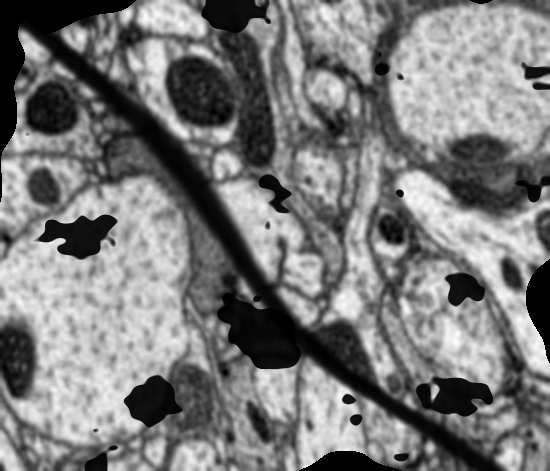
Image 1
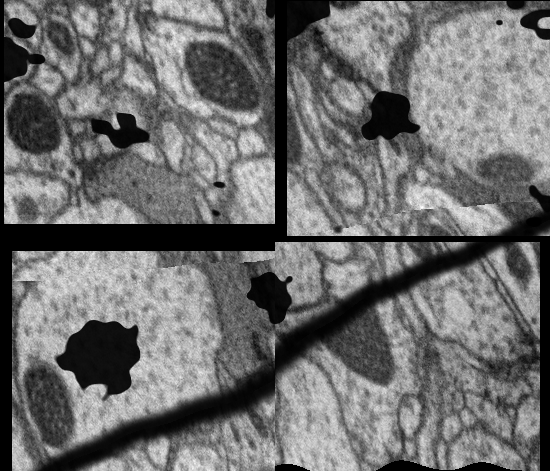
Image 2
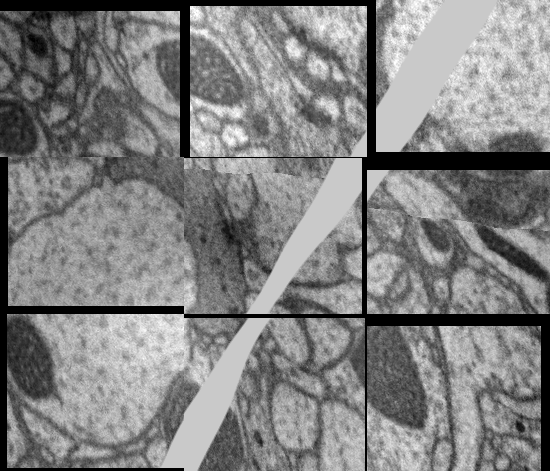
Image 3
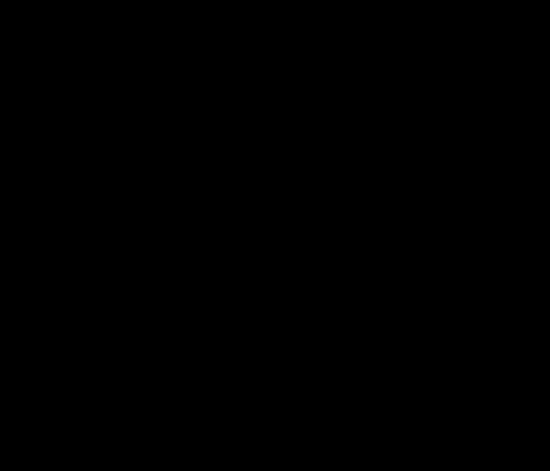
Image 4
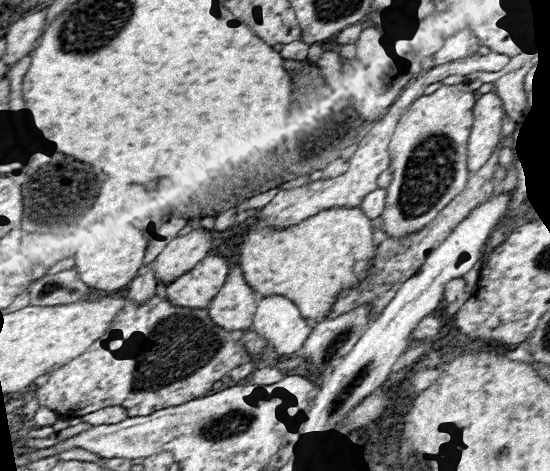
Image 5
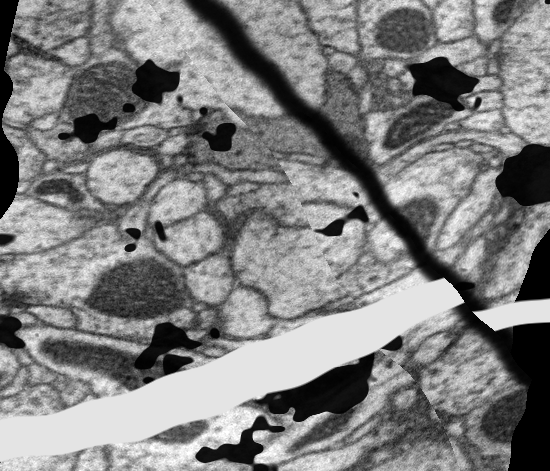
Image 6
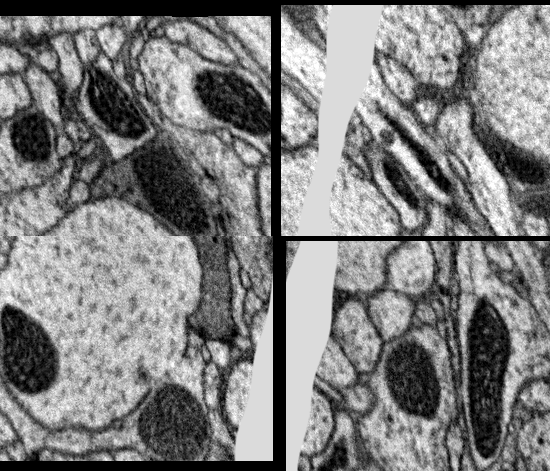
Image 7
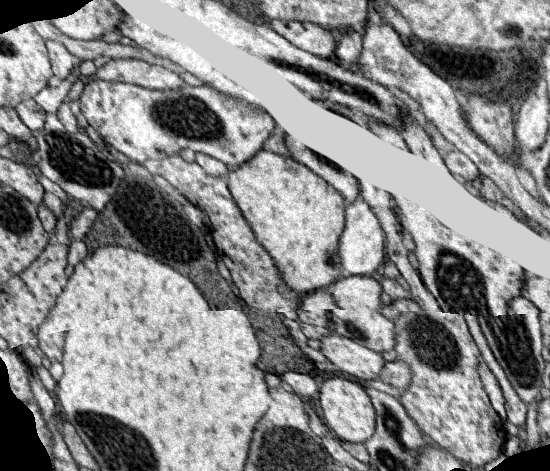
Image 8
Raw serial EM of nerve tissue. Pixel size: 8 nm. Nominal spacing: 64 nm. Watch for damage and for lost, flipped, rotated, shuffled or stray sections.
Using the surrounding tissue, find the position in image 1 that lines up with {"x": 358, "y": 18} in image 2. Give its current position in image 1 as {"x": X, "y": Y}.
{"x": 349, "y": 12}

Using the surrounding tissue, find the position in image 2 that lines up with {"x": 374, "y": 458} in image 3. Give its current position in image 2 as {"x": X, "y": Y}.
{"x": 347, "y": 416}

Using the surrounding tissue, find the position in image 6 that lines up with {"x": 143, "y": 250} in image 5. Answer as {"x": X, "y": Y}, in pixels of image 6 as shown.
{"x": 153, "y": 175}

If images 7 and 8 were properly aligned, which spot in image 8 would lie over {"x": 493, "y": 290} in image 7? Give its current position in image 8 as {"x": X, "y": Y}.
{"x": 443, "y": 232}

